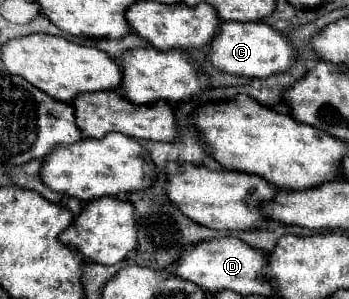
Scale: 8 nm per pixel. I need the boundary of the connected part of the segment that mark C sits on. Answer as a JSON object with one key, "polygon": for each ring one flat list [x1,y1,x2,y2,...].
{"polygon":[[222,21,222,29,218,31,218,37,214,39,214,45,210,45,210,51,206,59,220,71,232,73,232,75,244,75,244,77,270,77,274,73,284,73,294,63,294,49,286,41,284,35,280,35,276,29,264,25,264,23,236,23,236,21]]}

